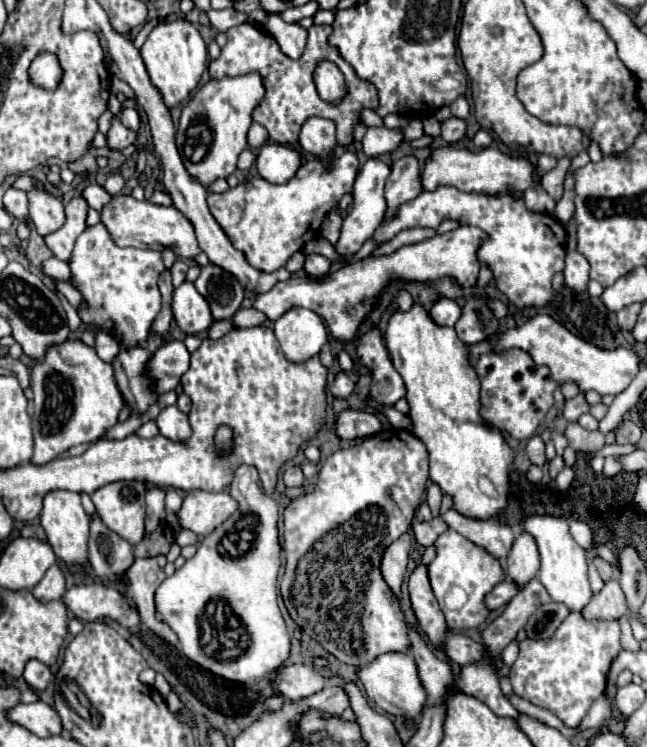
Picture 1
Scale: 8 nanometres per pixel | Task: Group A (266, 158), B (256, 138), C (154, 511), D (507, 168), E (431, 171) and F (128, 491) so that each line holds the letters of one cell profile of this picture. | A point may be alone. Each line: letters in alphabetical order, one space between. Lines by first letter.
A
B
C
D E
F

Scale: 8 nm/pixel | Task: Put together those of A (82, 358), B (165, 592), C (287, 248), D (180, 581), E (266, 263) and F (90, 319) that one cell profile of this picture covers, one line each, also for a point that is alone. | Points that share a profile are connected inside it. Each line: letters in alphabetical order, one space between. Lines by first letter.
A
B D
C E
F

